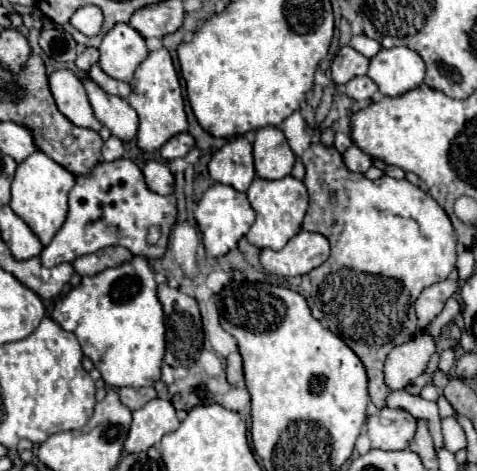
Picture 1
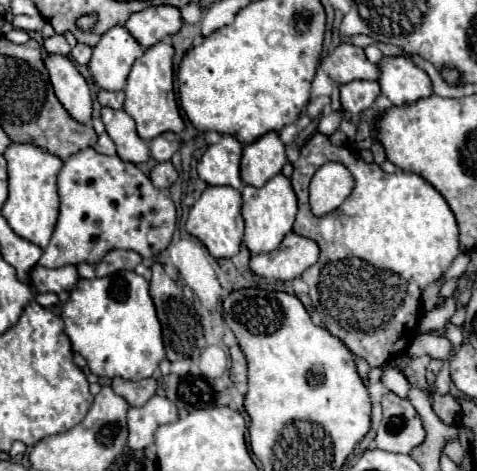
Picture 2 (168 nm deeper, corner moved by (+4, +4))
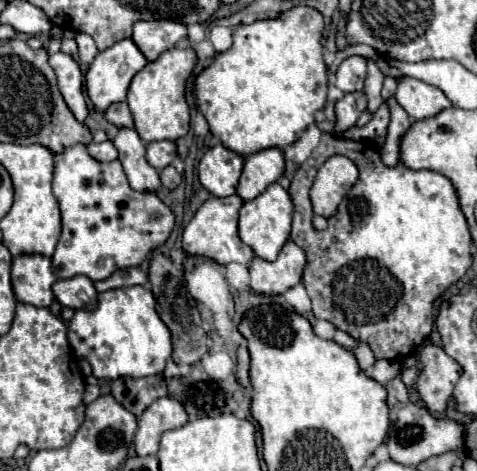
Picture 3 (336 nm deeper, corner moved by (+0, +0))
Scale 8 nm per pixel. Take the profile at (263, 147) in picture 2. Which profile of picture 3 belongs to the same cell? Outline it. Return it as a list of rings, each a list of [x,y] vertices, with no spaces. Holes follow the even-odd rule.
[[[278,148],[248,154],[244,158],[244,170],[236,194],[244,202],[248,202],[260,196],[268,188],[268,184],[276,182],[282,174],[284,174],[284,156]]]

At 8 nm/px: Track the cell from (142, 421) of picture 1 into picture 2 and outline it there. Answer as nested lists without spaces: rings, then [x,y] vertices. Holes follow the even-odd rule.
[[[152,396],[144,406],[128,410],[128,446],[144,450],[154,442],[158,426],[178,420],[178,408],[166,396]]]

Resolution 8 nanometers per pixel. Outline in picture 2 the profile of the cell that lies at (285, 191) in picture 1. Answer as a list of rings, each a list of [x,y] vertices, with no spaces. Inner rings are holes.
[[[278,174],[270,182],[266,182],[262,188],[246,184],[242,190],[242,200],[244,200],[242,218],[246,222],[244,244],[248,246],[248,250],[252,254],[276,250],[280,246],[280,242],[284,240],[284,236],[288,232],[292,232],[296,212],[298,212],[298,202],[296,202],[296,194],[292,190],[290,178],[286,178],[284,174]]]

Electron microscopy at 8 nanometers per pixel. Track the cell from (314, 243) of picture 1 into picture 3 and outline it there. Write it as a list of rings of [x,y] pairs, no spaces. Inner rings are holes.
[[[292,240],[284,244],[278,258],[274,262],[264,262],[262,258],[254,258],[250,262],[250,280],[252,290],[256,294],[284,294],[284,290],[296,286],[302,278],[302,270],[306,266],[306,256],[300,246]]]

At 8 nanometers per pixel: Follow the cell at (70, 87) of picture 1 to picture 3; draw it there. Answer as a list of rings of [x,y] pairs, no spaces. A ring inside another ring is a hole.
[[[56,52],[50,56],[50,66],[54,68],[54,72],[58,76],[58,88],[64,96],[68,108],[72,110],[74,118],[78,122],[84,122],[84,118],[88,116],[88,104],[86,104],[86,96],[82,90],[84,76],[82,76],[78,62],[70,54]]]

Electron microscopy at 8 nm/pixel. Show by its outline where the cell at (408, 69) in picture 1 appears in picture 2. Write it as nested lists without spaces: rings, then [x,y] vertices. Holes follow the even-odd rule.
[[[384,56],[376,66],[380,70],[380,90],[394,106],[410,104],[432,94],[428,74],[410,56]]]

